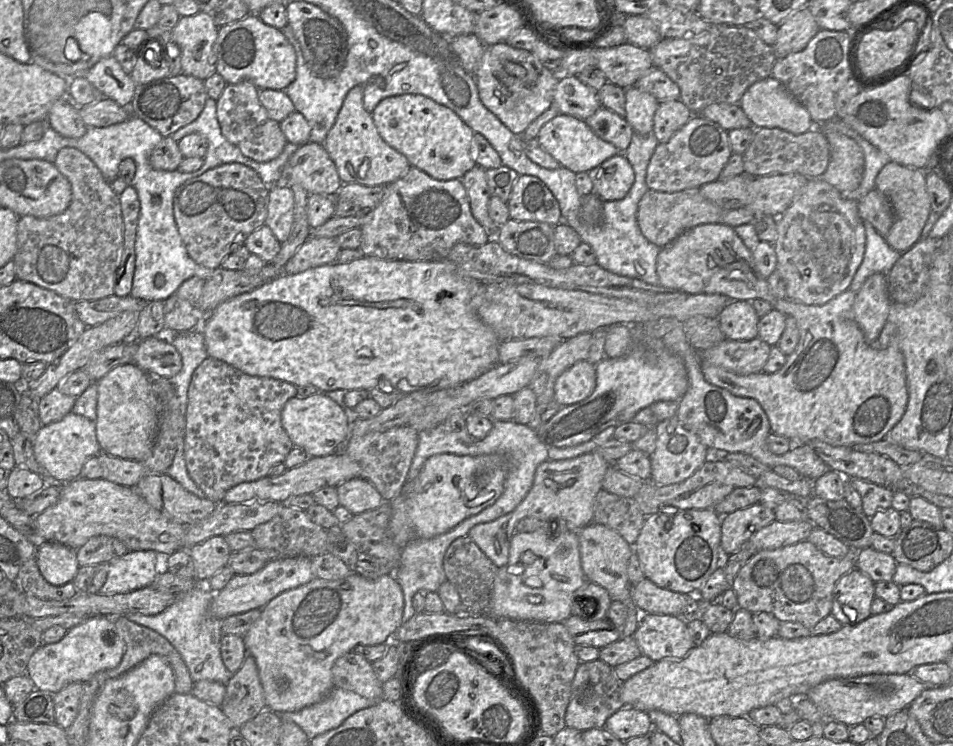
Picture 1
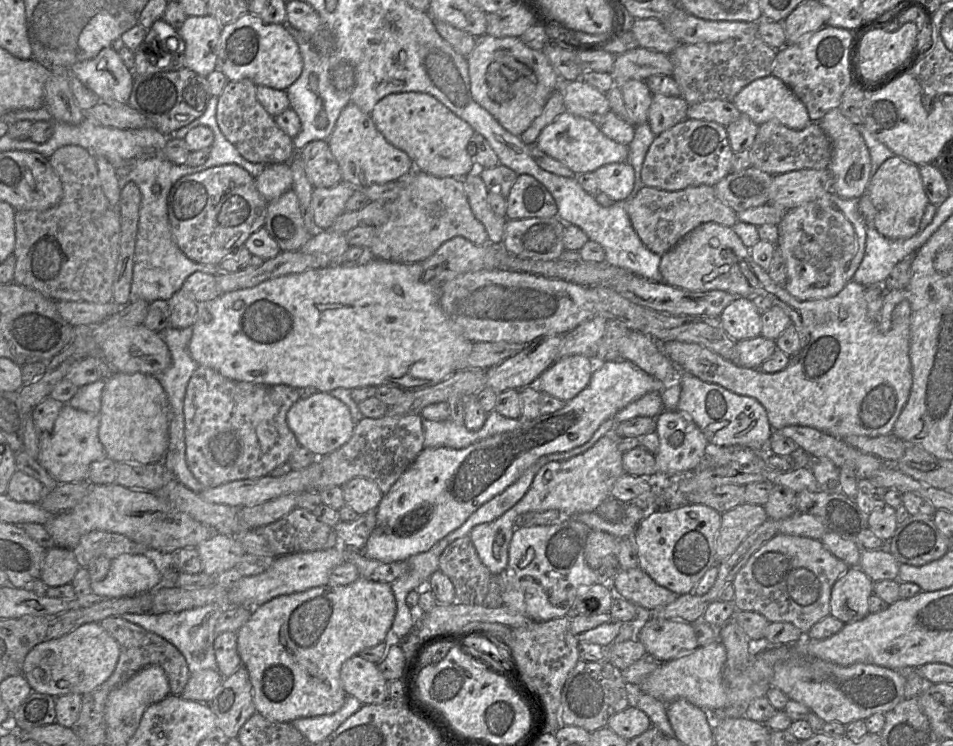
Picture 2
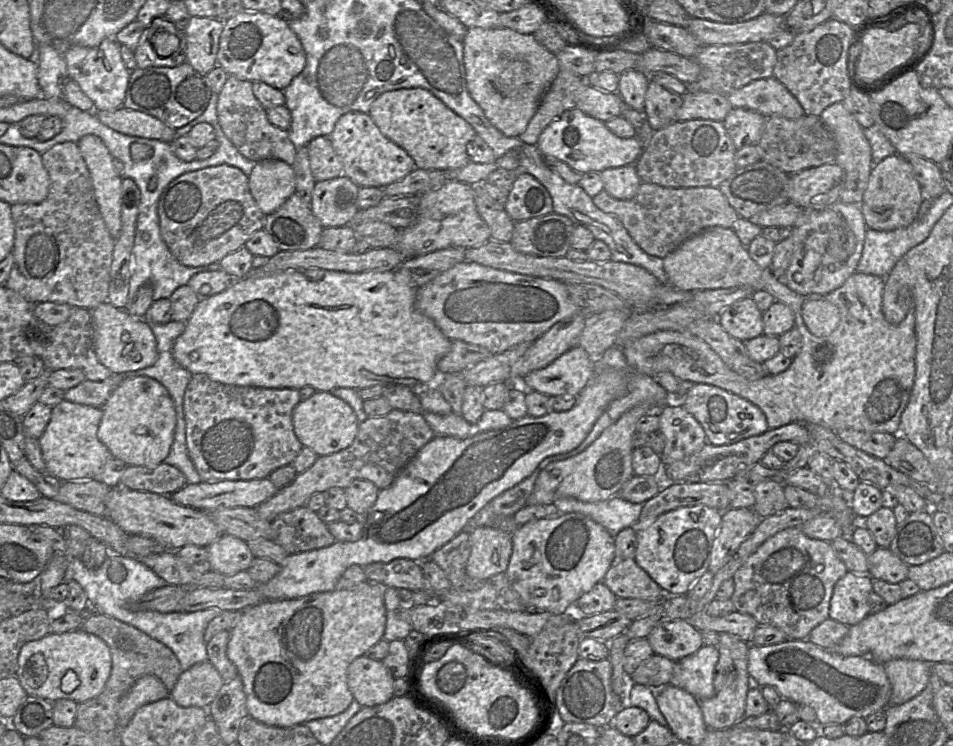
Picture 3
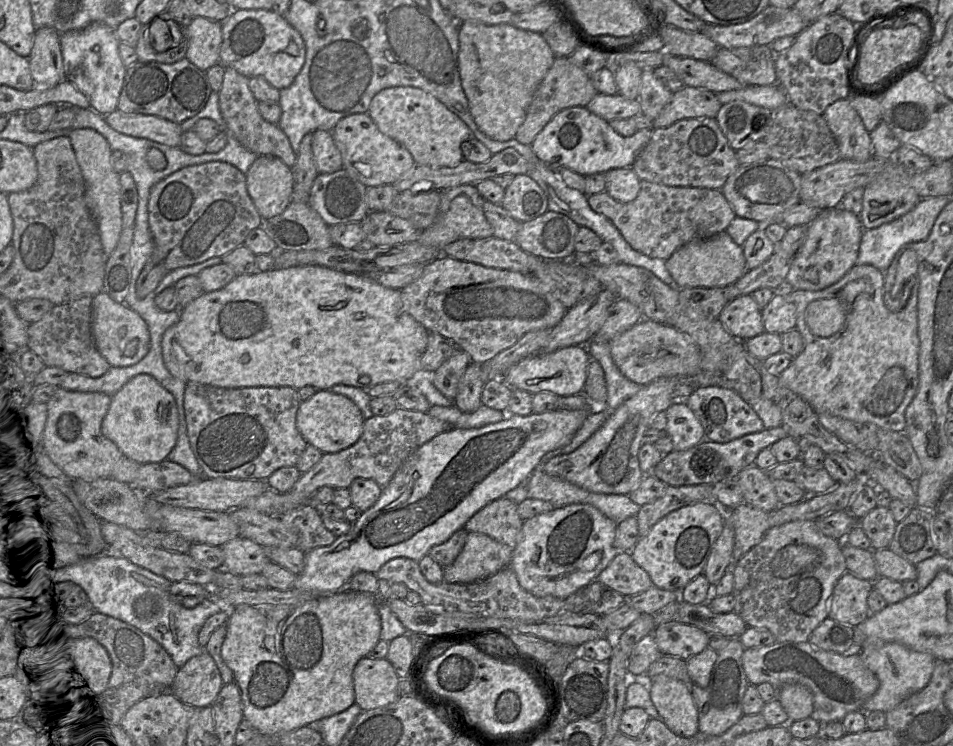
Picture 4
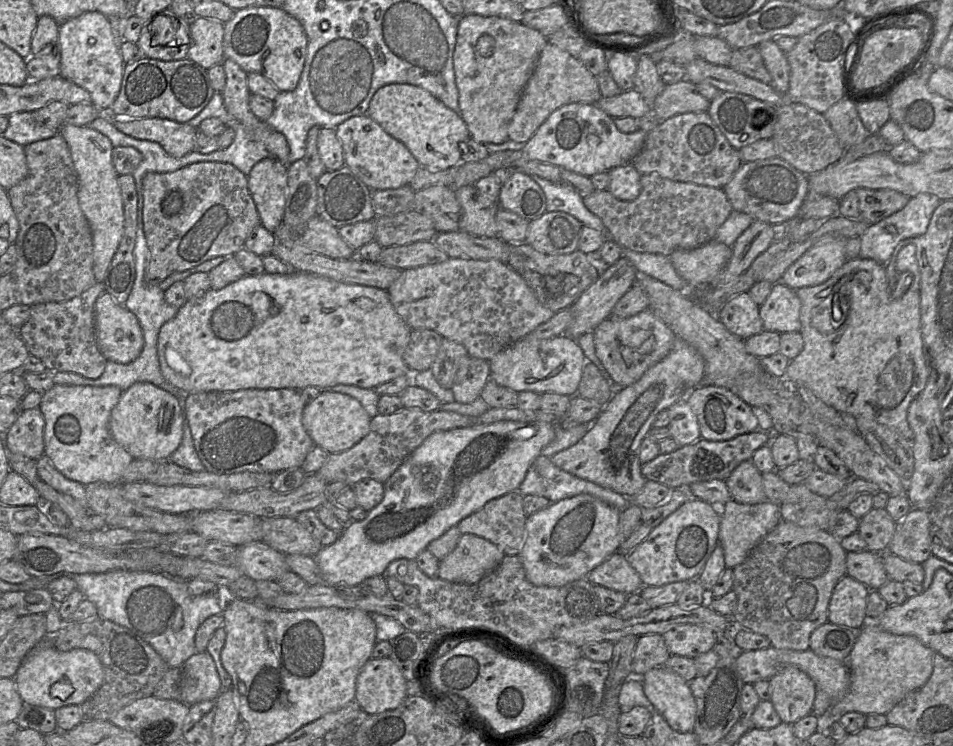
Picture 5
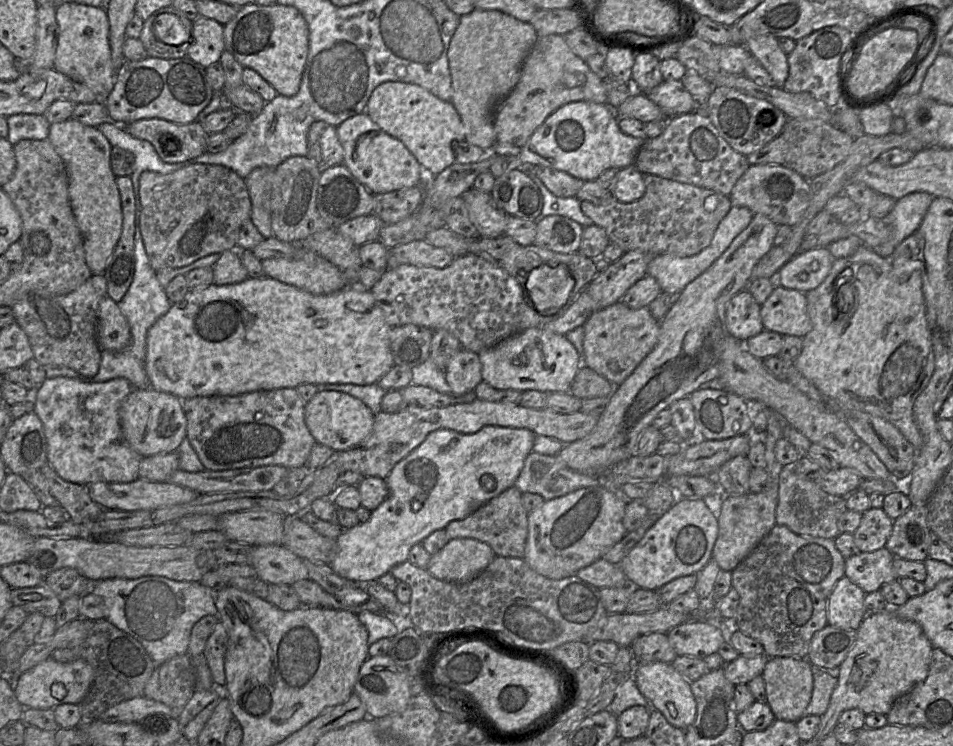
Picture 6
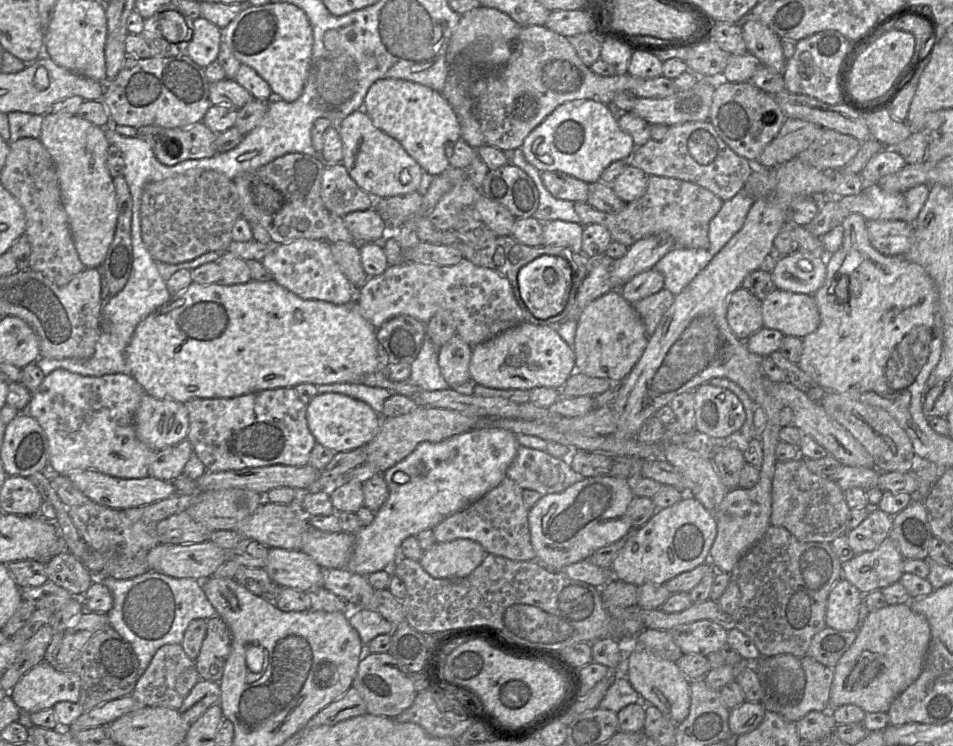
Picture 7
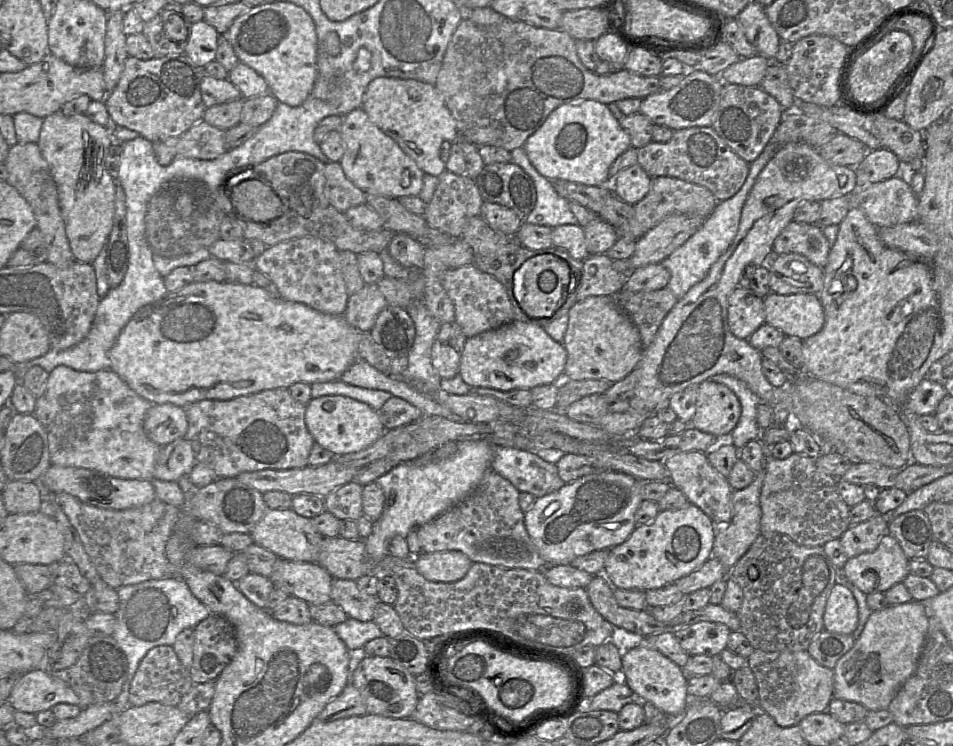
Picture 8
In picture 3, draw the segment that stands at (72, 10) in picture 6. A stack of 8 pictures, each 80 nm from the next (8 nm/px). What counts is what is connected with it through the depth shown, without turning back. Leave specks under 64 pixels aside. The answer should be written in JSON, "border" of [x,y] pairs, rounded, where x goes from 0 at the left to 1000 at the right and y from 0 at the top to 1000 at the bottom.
{"border":[[[111,51],[103,62],[76,62],[66,74],[70,86],[71,106],[79,109],[99,138],[100,149],[120,149],[129,142],[136,97],[126,71],[121,51]]]}

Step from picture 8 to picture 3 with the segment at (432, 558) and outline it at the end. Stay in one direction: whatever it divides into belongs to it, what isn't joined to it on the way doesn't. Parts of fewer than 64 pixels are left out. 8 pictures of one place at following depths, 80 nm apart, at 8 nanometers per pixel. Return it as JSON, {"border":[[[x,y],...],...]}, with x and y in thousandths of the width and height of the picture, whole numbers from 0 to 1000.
{"border":[[[512,705],[494,710],[490,769],[499,777],[511,777],[530,767],[538,737],[537,717]]]}

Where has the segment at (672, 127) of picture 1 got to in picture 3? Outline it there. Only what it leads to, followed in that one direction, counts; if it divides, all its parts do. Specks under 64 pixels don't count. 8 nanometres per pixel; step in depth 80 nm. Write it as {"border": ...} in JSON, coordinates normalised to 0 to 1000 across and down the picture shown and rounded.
{"border":[[[681,107],[675,150],[685,176],[693,174],[707,164],[708,153],[715,141],[715,127],[696,118],[685,107]]]}

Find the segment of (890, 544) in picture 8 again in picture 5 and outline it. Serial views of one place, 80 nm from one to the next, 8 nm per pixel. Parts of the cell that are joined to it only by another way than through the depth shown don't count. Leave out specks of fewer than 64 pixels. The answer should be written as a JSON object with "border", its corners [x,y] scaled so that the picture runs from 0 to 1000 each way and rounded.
{"border":[[[912,737],[888,741],[889,771],[906,782],[913,791],[921,791],[934,775],[925,752],[925,741]]]}

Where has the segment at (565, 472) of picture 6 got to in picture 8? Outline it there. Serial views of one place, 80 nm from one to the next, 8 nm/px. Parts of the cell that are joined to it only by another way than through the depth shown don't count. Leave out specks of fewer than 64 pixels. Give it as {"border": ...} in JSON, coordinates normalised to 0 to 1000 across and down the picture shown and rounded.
{"border":[[[518,598],[515,626],[533,642],[544,658],[557,661],[563,668],[593,650],[584,623],[569,615],[563,605]]]}

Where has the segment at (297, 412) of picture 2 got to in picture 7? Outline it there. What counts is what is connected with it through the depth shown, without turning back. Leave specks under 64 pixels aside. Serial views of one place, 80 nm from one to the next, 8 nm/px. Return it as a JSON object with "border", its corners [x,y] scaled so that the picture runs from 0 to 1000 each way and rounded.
{"border":[[[356,527],[332,528],[322,542],[321,562],[332,594],[352,607],[383,598],[395,586],[400,566],[399,556],[386,542]]]}

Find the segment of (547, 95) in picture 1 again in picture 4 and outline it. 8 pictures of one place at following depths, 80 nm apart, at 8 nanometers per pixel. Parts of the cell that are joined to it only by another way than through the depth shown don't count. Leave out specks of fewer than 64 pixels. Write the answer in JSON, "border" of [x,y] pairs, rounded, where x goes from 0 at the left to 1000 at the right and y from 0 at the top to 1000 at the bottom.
{"border":[[[481,29],[481,52],[484,114],[497,164],[517,188],[539,186],[562,119],[583,78],[581,71],[569,46],[542,38],[536,31]]]}

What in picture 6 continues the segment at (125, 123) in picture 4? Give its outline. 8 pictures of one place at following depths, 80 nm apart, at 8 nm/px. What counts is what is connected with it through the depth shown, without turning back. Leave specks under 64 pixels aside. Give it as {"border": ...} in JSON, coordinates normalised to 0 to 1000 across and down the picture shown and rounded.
{"border":[[[157,158],[130,170],[140,184],[158,192],[168,213],[176,220],[195,217],[216,204],[218,178],[212,165],[185,166]]]}

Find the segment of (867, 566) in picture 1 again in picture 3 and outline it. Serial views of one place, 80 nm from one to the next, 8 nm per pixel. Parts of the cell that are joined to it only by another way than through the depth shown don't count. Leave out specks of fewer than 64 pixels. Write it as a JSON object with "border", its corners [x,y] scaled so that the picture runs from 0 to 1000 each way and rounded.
{"border":[[[921,733],[911,744],[911,769],[916,777],[945,782],[953,776],[954,759],[937,743],[933,735]]]}

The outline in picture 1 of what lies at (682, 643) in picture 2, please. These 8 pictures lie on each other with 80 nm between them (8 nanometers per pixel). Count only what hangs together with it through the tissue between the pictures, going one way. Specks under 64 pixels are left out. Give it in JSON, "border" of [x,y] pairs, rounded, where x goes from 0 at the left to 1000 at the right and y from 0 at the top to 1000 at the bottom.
{"border":[[[673,823],[664,855],[673,875],[686,887],[715,883],[729,867],[721,834],[714,826]]]}

